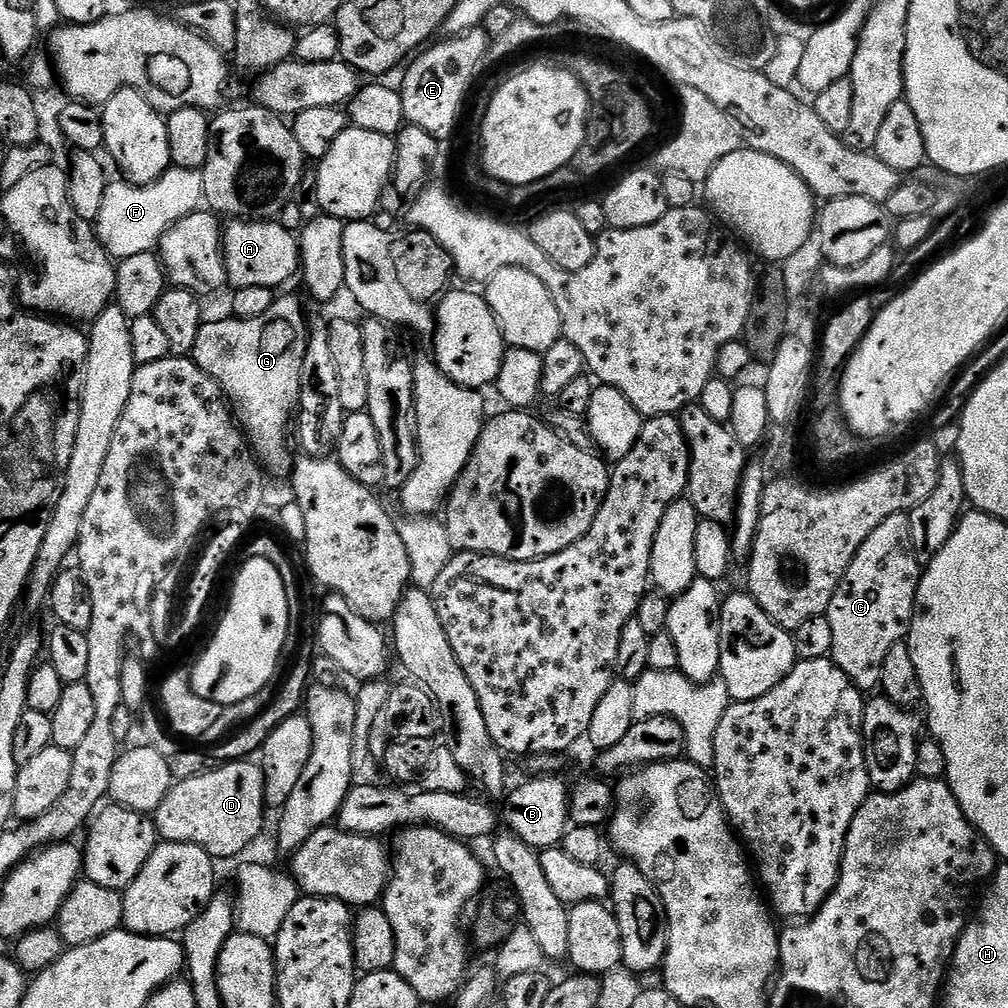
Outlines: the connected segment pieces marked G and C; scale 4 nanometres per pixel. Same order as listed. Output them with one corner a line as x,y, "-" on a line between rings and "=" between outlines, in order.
281,295
262,318
227,319
209,319
198,330
191,359
224,391
234,419
261,469
269,477
277,476
287,481
294,467
288,436
290,440
290,425
300,402
302,358
306,358
309,317
304,317
298,297
=
907,512
890,514
886,522
874,529
874,534
858,546
858,554
854,554
854,562
846,570
838,590
834,590
834,598
827,610
830,630
834,634
834,646
830,657
834,663
854,682
854,686
865,694
872,694
880,687
882,678
882,662
886,653
894,646
905,643
916,609
916,591
920,585
922,566
914,554
914,541
910,538
910,518

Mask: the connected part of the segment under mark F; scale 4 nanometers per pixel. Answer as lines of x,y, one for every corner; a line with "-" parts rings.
173,166
153,184
130,184
123,178
116,178
106,186
106,198
102,198
102,210
94,221
96,237
100,239
100,244
108,251
108,255
112,257
113,261
125,260
133,254
146,254
159,245
170,226
174,226
191,212
197,211
204,203
204,174
198,168

